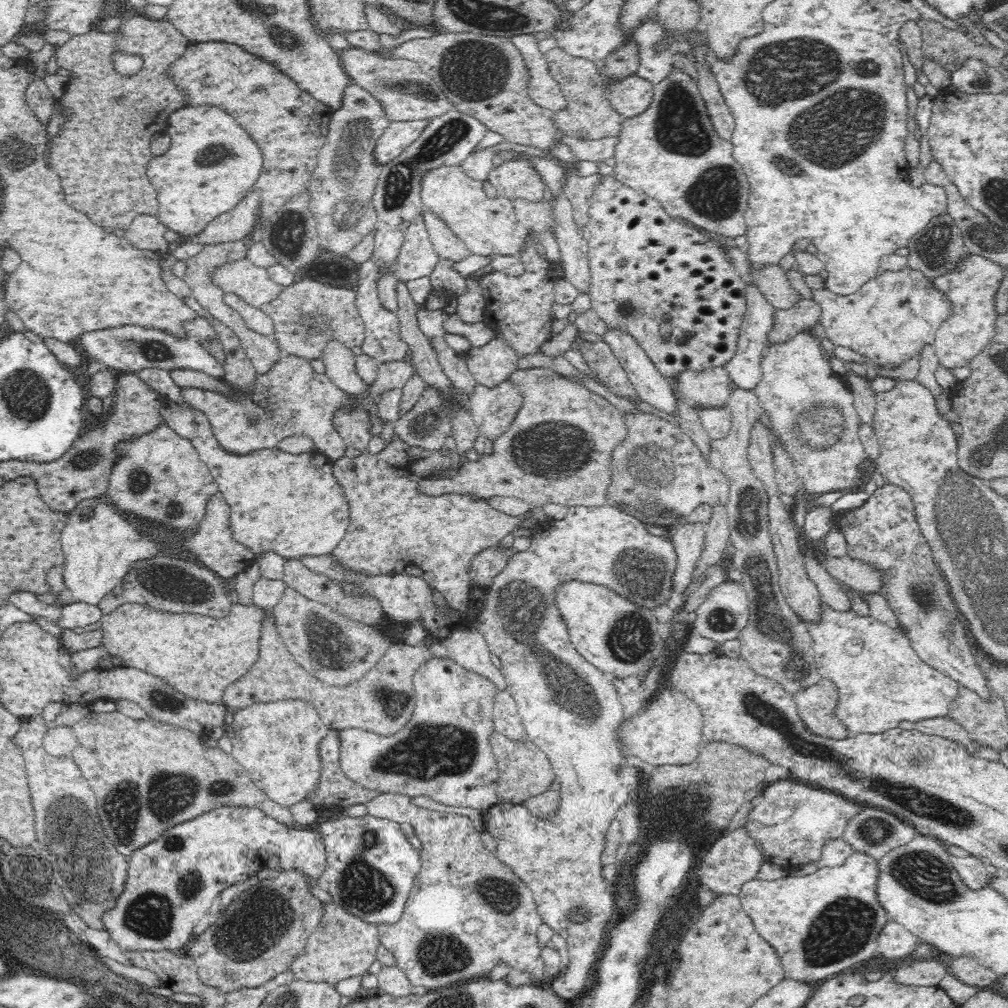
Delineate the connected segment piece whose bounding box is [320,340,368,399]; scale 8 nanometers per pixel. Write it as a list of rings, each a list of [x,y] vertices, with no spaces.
[[[328,341],[320,356],[325,366],[325,375],[352,399],[367,391],[367,386],[356,372],[355,354],[344,343]]]

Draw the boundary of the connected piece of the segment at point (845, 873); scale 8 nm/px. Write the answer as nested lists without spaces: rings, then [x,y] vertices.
[[[854,850],[840,866],[822,867],[806,876],[791,876],[768,881],[752,879],[742,885],[739,899],[743,910],[753,921],[758,934],[770,942],[782,958],[786,976],[797,982],[817,982],[836,977],[862,960],[872,958],[878,947],[878,936],[887,924],[886,909],[878,901],[876,882],[878,882],[878,859]]]

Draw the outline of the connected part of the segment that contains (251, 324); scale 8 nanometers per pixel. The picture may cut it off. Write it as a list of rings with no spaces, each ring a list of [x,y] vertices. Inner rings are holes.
[[[231,292],[230,294],[225,293],[222,300],[234,311],[239,312],[244,323],[246,323],[246,327],[250,328],[251,331],[262,335],[272,336],[274,334],[273,320],[267,315],[264,308],[256,308]]]

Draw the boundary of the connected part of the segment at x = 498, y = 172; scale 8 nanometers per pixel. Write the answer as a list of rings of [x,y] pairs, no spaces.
[[[506,159],[499,167],[490,170],[487,180],[499,196],[512,201],[526,198],[535,203],[543,198],[545,184],[529,160]]]

